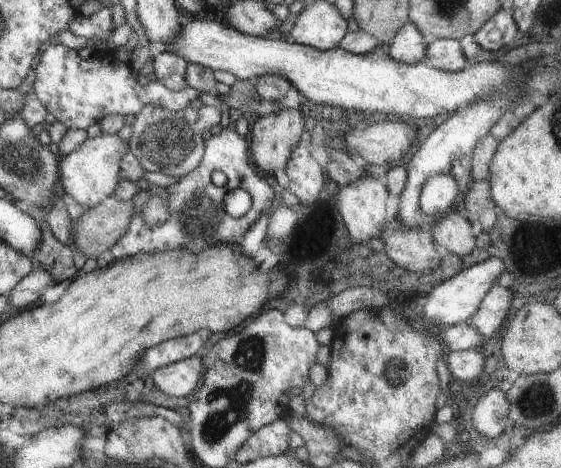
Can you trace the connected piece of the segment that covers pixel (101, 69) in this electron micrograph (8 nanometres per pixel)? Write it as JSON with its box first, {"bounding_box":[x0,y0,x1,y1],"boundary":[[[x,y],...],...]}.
{"bounding_box":[31,44,201,130],"boundary":[[[51,44],[36,61],[31,92],[66,129],[84,130],[107,114],[136,114],[145,104],[180,110],[201,93],[189,87],[173,92],[157,80],[144,82],[130,71],[130,65],[117,60],[112,53],[95,52],[87,59],[81,59],[75,50],[62,44]]]}

